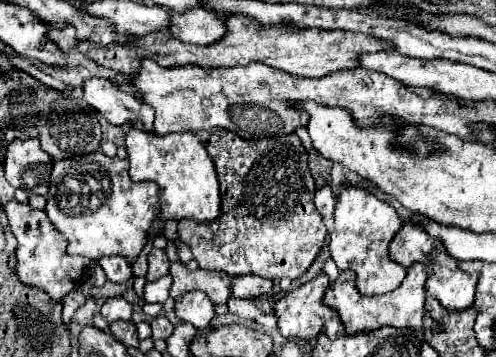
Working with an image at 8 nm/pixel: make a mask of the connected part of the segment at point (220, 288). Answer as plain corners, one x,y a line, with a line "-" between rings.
170,262
170,276
174,280
170,288
170,298
178,300
190,290
204,292
214,304
224,304
230,298
230,276
218,270
190,270
184,262

